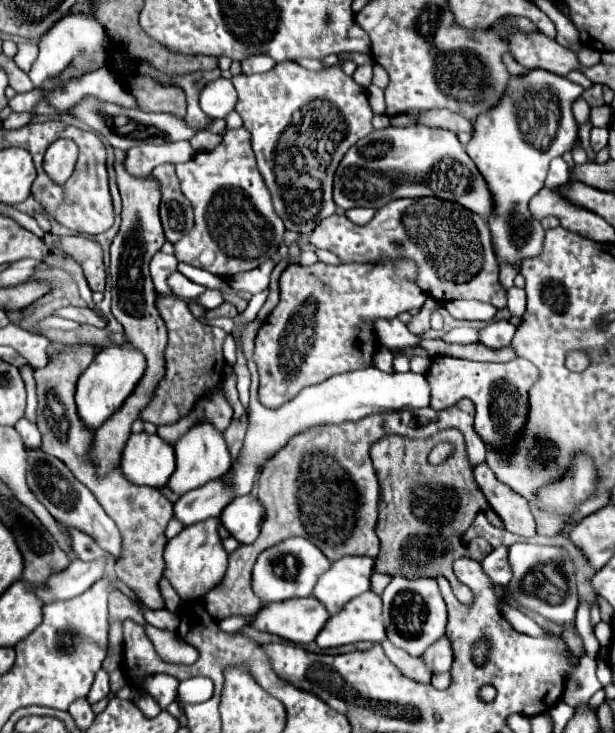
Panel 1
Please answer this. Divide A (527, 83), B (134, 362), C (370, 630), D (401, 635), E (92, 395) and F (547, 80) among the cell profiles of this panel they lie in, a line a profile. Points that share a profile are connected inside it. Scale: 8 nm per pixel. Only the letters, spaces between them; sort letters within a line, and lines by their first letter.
A F
B E
C
D

